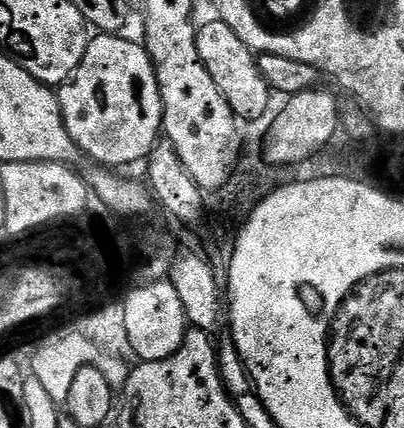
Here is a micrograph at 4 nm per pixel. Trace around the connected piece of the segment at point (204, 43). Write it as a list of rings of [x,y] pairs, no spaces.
[[[211,18],[203,28],[199,27],[197,34],[200,62],[204,62],[204,70],[212,74],[212,82],[216,82],[216,90],[224,94],[228,106],[232,106],[235,117],[245,122],[264,115],[266,107],[270,104],[272,89],[264,80],[264,74],[260,74],[255,53],[251,52],[248,46],[244,46],[244,42],[236,38],[236,34],[232,34],[232,30],[224,21],[217,18]]]

